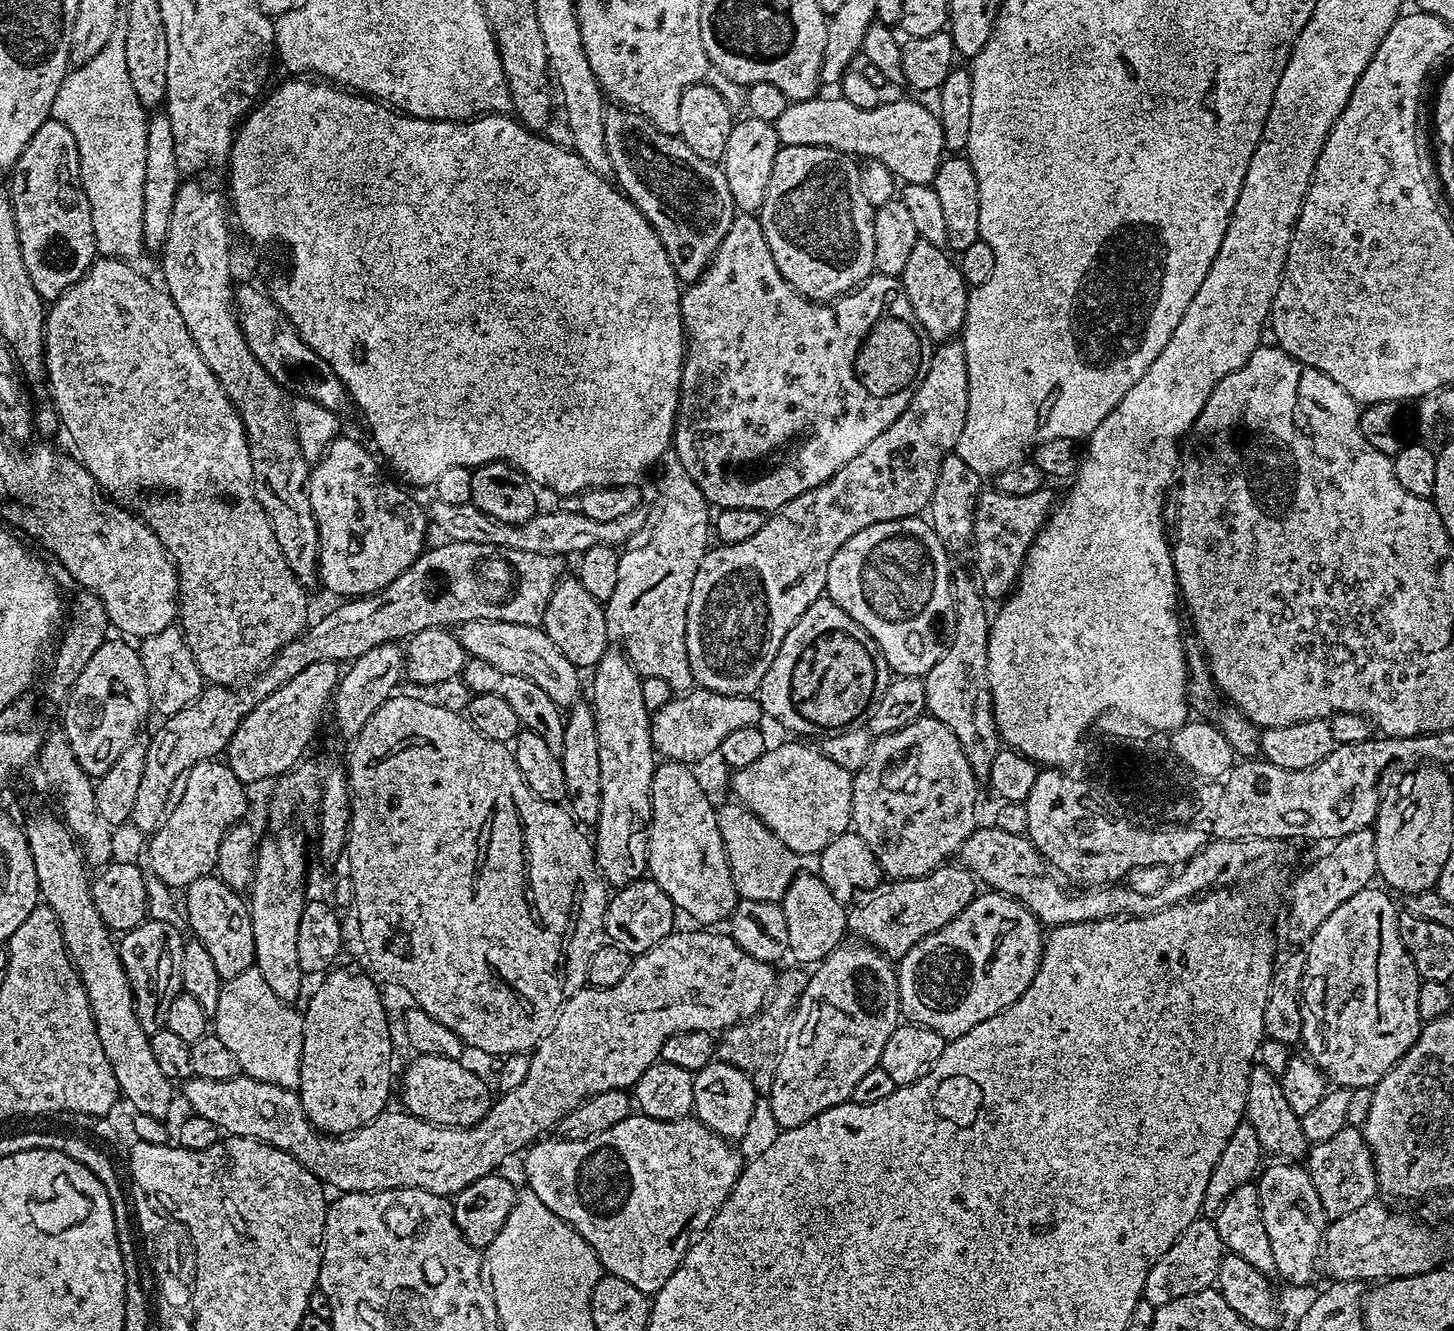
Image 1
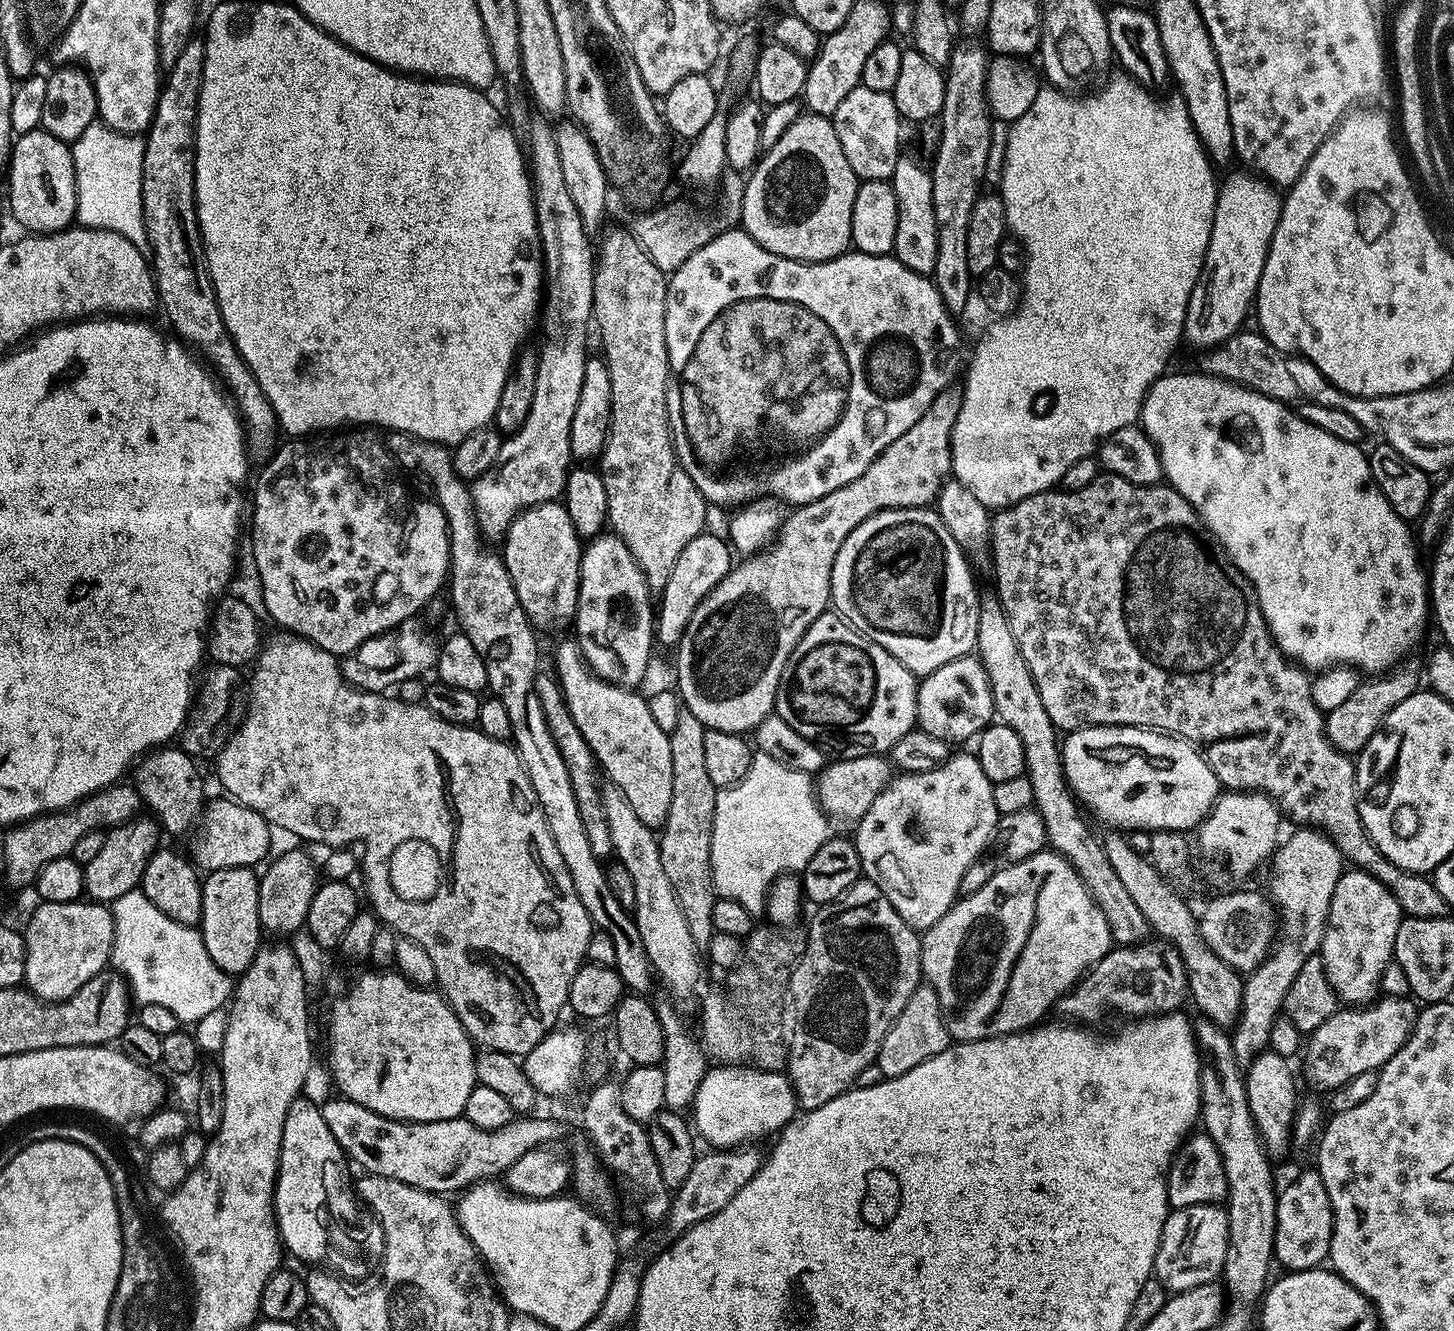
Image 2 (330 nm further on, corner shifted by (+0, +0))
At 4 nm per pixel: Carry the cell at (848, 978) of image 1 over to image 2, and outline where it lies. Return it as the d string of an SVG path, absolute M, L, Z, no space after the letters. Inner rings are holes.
M867 878L854 881L851 888L844 891L837 900L831 900L829 904L819 905L815 909L816 917L812 920L812 925L808 928L808 945L803 945L799 953L795 968L792 969L792 983L790 985L790 1000L796 1004L796 1025L792 1028L792 1036L788 1040L788 1063L786 1065L786 1075L792 1082L792 1091L796 1093L796 1102L801 1109L811 1110L830 1102L834 1098L841 1096L843 1092L855 1085L858 1074L866 1070L866 1066L876 1063L876 1055L882 1046L882 1038L886 1038L886 1030L898 1018L902 1006L910 1002L910 994L922 983L922 973L920 971L920 941L917 929L911 928L909 924L894 910L892 903L886 898L883 888Z

